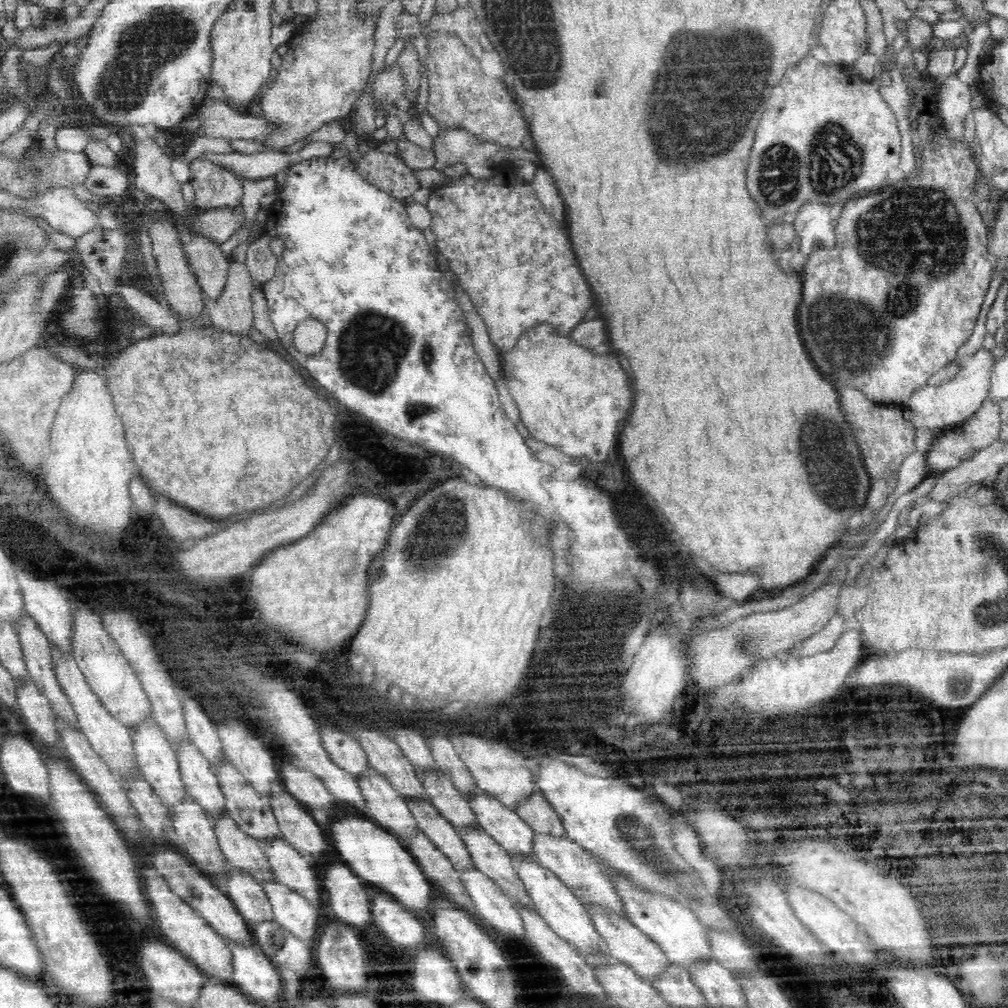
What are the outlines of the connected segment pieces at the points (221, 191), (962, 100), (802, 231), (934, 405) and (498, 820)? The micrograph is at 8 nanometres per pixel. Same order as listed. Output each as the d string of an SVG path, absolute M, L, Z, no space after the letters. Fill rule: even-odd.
M208 159L188 162L189 183L194 189L193 206L197 211L226 209L242 217L242 180L229 168Z
M954 73L945 80L937 94L936 107L939 110L944 138L950 143L950 147L960 142L964 134L960 120L970 111L970 87Z
M818 203L805 204L796 215L794 228L797 237L794 243L798 246L798 251L804 256L808 256L816 247L833 249L836 246L834 221L830 219L830 211L826 205L818 205Z
M984 347L975 355L963 357L959 370L940 386L926 385L914 392L907 405L911 410L913 423L919 429L947 429L972 417L988 396L992 369L993 358Z
M480 791L475 797L468 798L473 811L477 814L482 830L490 835L512 858L519 861L537 860L535 853L535 830L510 811L498 799Z

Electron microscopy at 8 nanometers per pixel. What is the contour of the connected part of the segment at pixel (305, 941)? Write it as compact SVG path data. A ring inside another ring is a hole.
M274 881L263 888L269 896L275 923L308 949L318 941L320 914L306 899Z

